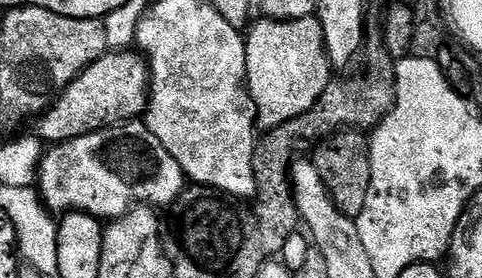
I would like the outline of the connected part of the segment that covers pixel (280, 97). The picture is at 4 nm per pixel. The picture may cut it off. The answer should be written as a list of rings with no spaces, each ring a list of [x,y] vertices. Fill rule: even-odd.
[[[315,16],[300,20],[259,18],[250,25],[245,43],[247,95],[260,129],[280,128],[285,122],[305,114],[331,85],[333,65],[327,56],[321,22]]]

